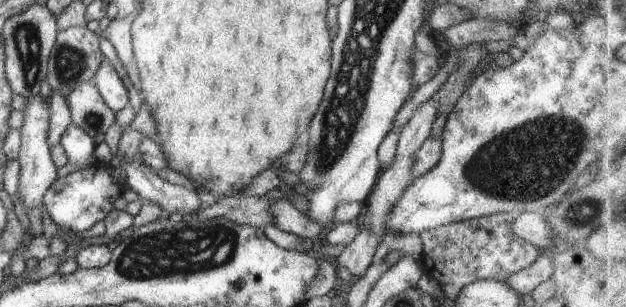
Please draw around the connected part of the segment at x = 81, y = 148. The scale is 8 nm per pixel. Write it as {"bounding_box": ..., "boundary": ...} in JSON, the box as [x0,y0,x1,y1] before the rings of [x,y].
{"bounding_box":[60,123,98,168],"boundary":[[[71,123],[68,129],[64,131],[60,144],[68,157],[69,163],[87,168],[90,165],[98,163],[95,155],[97,144],[94,139],[85,133],[78,125]]]}

